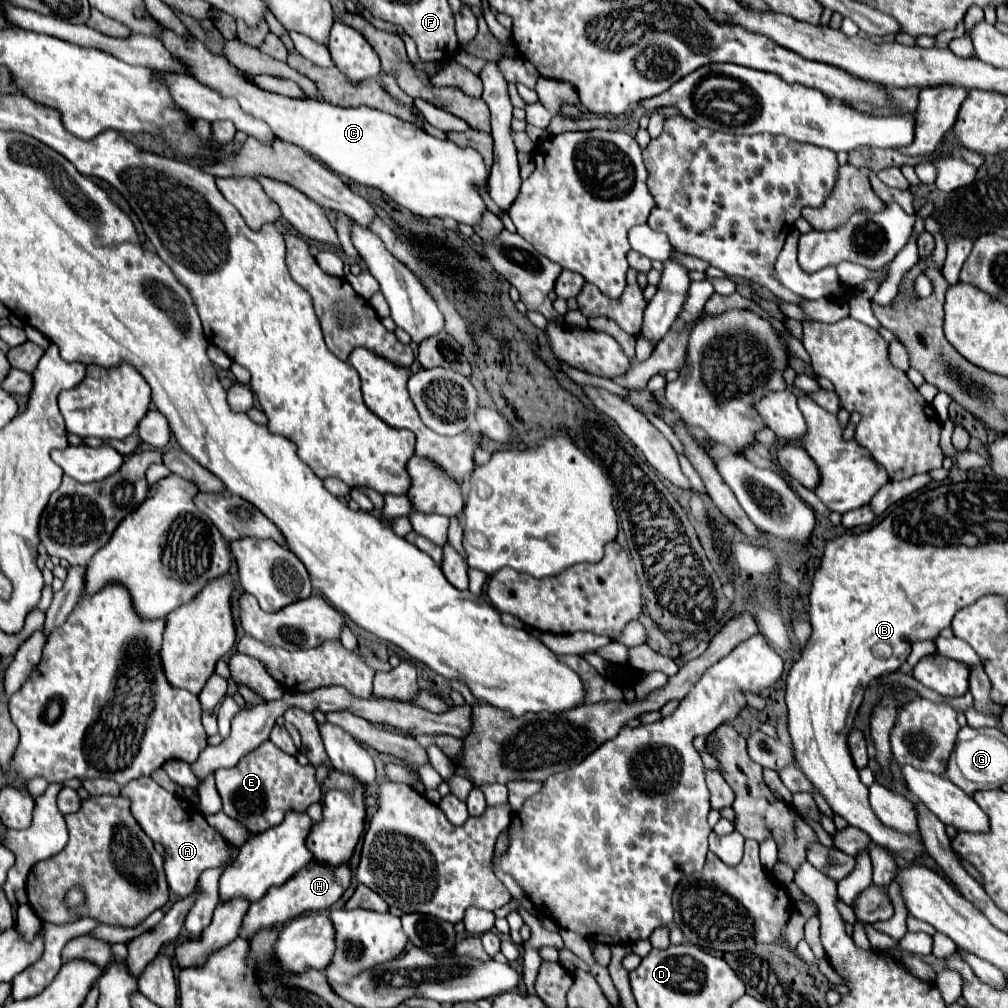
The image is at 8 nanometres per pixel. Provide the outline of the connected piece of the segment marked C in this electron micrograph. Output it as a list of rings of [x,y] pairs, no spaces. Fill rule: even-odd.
[[[170,29],[162,31],[162,43],[174,55],[180,55],[184,63],[190,63],[190,69],[200,83],[220,91],[224,97],[236,99],[244,111],[266,121],[278,139],[302,147],[334,173],[362,185],[378,187],[414,215],[450,217],[470,227],[480,225],[486,213],[480,189],[488,185],[490,171],[482,155],[472,147],[460,147],[450,139],[432,137],[416,123],[402,121],[368,105],[336,107],[328,101],[292,99],[260,91],[248,83],[244,73],[232,67],[228,59],[208,53],[198,39],[184,41]]]

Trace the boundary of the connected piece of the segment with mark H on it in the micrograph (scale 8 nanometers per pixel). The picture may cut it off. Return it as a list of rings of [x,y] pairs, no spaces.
[[[314,861],[304,871],[300,871],[300,875],[296,875],[296,879],[290,879],[288,883],[284,883],[284,887],[280,887],[280,891],[272,891],[272,895],[268,895],[268,899],[250,905],[250,909],[244,917],[244,923],[240,927],[240,937],[250,941],[254,937],[254,933],[258,933],[262,929],[270,929],[278,923],[288,923],[296,915],[330,909],[342,897],[342,893],[348,889],[348,885],[350,885],[348,863],[330,867],[330,865],[320,865]]]

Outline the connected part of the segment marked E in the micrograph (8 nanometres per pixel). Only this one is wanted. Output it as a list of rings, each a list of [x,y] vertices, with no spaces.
[[[262,743],[252,753],[248,753],[236,767],[216,771],[216,787],[222,797],[222,811],[248,823],[252,831],[260,833],[274,825],[280,825],[290,811],[304,813],[308,805],[320,801],[322,793],[314,777],[312,765],[300,765],[296,757],[280,751],[274,743]]]

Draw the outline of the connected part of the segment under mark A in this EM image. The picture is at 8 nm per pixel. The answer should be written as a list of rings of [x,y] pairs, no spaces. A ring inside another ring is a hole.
[[[140,777],[126,783],[120,789],[120,795],[130,801],[132,815],[142,827],[142,831],[152,841],[158,841],[164,847],[164,869],[166,869],[168,885],[176,895],[188,897],[194,891],[196,879],[204,869],[224,867],[230,863],[232,847],[224,839],[224,835],[216,827],[208,825],[204,815],[200,815],[200,811],[192,803],[188,803],[186,799],[180,801],[176,795],[160,787],[152,777]],[[196,813],[198,813],[198,825],[194,823]]]

